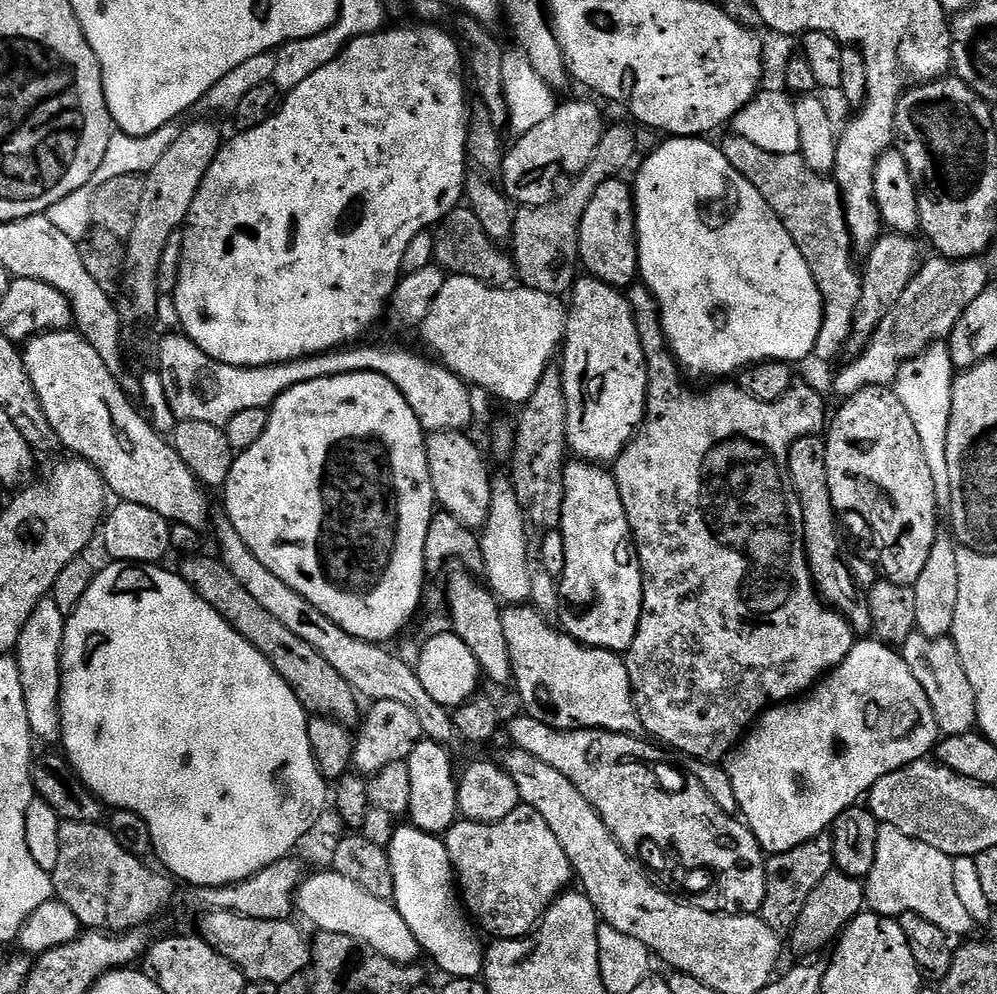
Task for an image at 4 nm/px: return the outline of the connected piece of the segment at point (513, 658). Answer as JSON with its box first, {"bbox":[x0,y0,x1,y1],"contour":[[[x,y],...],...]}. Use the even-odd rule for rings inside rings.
{"bbox":[501,606,641,734],"contour":[[[508,606],[501,611],[502,630],[506,633],[506,646],[510,646],[510,662],[514,689],[524,703],[523,711],[551,728],[601,728],[607,732],[636,734],[641,731],[636,716],[636,703],[632,697],[630,674],[625,657],[619,652],[588,648],[561,630],[549,617],[531,606]]]}

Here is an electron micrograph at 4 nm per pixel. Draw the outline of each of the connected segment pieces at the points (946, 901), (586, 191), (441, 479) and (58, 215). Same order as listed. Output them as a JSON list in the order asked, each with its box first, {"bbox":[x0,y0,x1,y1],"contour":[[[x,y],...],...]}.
[{"bbox":[864,824,974,937],"contour":[[[881,824],[874,870],[870,870],[864,884],[867,907],[880,916],[893,918],[913,912],[946,930],[950,937],[967,937],[967,932],[974,928],[974,921],[955,890],[952,862],[953,857],[942,854],[942,850],[934,850],[934,846],[926,846],[926,842],[918,838],[910,838],[910,834],[902,834],[902,830],[894,826]]]},{"bbox":[510,124,637,297],"contour":[[[616,124],[613,128],[612,125],[605,127],[602,142],[598,142],[598,150],[594,150],[594,158],[590,158],[590,166],[586,166],[586,170],[582,170],[580,175],[563,189],[562,194],[548,204],[537,208],[521,207],[517,211],[510,241],[510,255],[516,262],[516,275],[523,287],[558,297],[571,293],[581,267],[582,214],[586,214],[586,206],[590,206],[590,198],[594,198],[594,193],[598,186],[602,186],[602,182],[623,177],[624,171],[633,167],[637,129],[632,128],[627,128],[624,124]]]},{"bbox":[427,432,493,530],"contour":[[[433,432],[427,437],[428,461],[430,462],[430,482],[434,486],[437,505],[448,512],[458,522],[473,530],[483,529],[490,514],[490,494],[492,493],[493,477],[488,476],[488,464],[480,453],[480,448],[464,432]]]},{"bbox":[46,122,181,242],"contour":[[[173,122],[162,126],[162,130],[154,130],[154,134],[145,136],[131,136],[119,130],[113,131],[110,146],[106,146],[106,158],[102,158],[102,166],[98,166],[98,170],[94,170],[94,178],[90,178],[90,182],[86,182],[86,186],[74,190],[74,194],[66,194],[66,198],[62,198],[62,202],[54,202],[54,206],[50,206],[46,213],[48,220],[54,222],[54,226],[58,226],[58,230],[62,230],[62,234],[66,234],[66,238],[77,242],[83,240],[94,227],[92,223],[94,194],[98,194],[98,190],[106,182],[110,182],[110,178],[122,178],[122,174],[138,176],[154,170],[154,166],[158,166],[158,161],[162,159],[162,154],[166,154],[166,150],[170,150],[174,138],[178,138],[180,129],[181,125]]]}]

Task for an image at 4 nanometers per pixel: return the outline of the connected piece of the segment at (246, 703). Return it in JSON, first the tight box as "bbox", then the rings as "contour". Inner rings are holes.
{"bbox":[60,562,330,888],"contour":[[[112,562],[107,566],[109,568],[103,569],[101,567],[97,571],[95,578],[92,579],[90,590],[86,590],[82,602],[70,613],[64,625],[64,645],[60,655],[60,713],[62,714],[60,738],[62,741],[62,752],[68,763],[80,775],[81,782],[98,797],[101,804],[112,810],[118,808],[130,810],[144,819],[146,826],[150,826],[150,838],[152,839],[152,851],[155,859],[160,859],[169,868],[167,871],[177,881],[179,881],[178,879],[185,880],[186,883],[192,884],[191,886],[196,888],[221,888],[227,884],[248,880],[254,874],[261,872],[266,866],[291,857],[295,853],[292,851],[295,848],[297,850],[304,835],[311,830],[324,809],[327,809],[330,804],[329,781],[325,780],[323,774],[318,770],[316,759],[310,746],[310,734],[308,733],[309,713],[305,712],[302,702],[298,702],[294,690],[282,679],[278,674],[278,670],[274,670],[274,666],[270,666],[268,659],[254,646],[250,646],[250,642],[246,642],[246,638],[242,638],[242,634],[238,634],[238,630],[234,630],[234,626],[230,622],[226,622],[222,618],[222,614],[218,614],[218,610],[214,610],[214,606],[210,606],[210,602],[202,602],[202,598],[198,598],[196,591],[175,571],[167,572],[164,566],[160,564],[122,564]]]}

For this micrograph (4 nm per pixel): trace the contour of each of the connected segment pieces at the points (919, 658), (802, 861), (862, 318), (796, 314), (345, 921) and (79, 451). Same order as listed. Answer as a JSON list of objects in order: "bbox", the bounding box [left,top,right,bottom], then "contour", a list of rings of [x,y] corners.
[{"bbox":[902,632,977,737],"contour":[[[912,632],[902,645],[902,655],[906,666],[910,666],[910,674],[918,678],[918,686],[922,686],[922,690],[926,690],[926,698],[930,698],[934,722],[938,722],[941,737],[973,731],[977,727],[974,686],[970,686],[970,678],[966,678],[962,658],[951,638],[930,638],[921,632]]]},{"bbox":[759,834,834,938],"contour":[[[828,834],[802,842],[794,846],[794,850],[769,855],[766,860],[766,898],[759,910],[766,926],[781,938],[791,934],[798,922],[798,914],[802,914],[802,906],[806,906],[806,898],[810,898],[814,886],[818,886],[818,882],[822,882],[833,868],[834,846]]]},{"bbox":[845,234,921,358],"contour":[[[884,234],[876,241],[875,246],[867,251],[868,261],[862,264],[862,298],[858,298],[857,309],[854,310],[852,336],[845,344],[845,353],[850,354],[849,357],[855,358],[864,351],[882,318],[890,314],[894,302],[898,302],[906,286],[910,286],[912,277],[918,271],[918,261],[921,259],[914,241],[916,240],[911,235]]]},{"bbox":[634,136,824,378],"contour":[[[678,136],[665,139],[644,160],[640,169],[637,167],[634,179],[634,195],[636,197],[636,245],[638,246],[639,279],[652,291],[656,304],[660,307],[660,321],[664,336],[668,340],[668,349],[676,357],[677,364],[689,377],[716,376],[712,378],[728,378],[741,370],[747,370],[753,364],[763,364],[770,360],[781,362],[797,362],[811,357],[814,353],[814,342],[818,342],[818,330],[822,330],[822,314],[824,303],[818,290],[818,282],[814,282],[814,274],[810,274],[810,266],[806,266],[806,258],[802,258],[802,250],[794,246],[794,238],[790,238],[790,230],[782,226],[778,214],[770,210],[766,198],[726,162],[723,151],[711,144],[708,138]]]},{"bbox":[296,870,422,965],"contour":[[[331,870],[311,876],[301,883],[296,893],[296,908],[313,924],[313,929],[346,934],[360,944],[370,945],[395,964],[415,965],[419,961],[416,959],[422,956],[422,946],[392,900],[374,898],[374,894],[366,894],[358,882],[350,882],[350,878],[342,878],[342,874]]]},{"bbox":[22,330,209,530],"contour":[[[75,330],[43,332],[23,345],[22,355],[30,382],[34,382],[38,402],[42,402],[42,410],[46,410],[46,418],[50,418],[50,426],[54,426],[54,434],[58,434],[61,445],[65,449],[68,447],[73,457],[92,463],[102,474],[113,497],[120,496],[116,498],[123,503],[155,510],[172,524],[185,524],[201,530],[209,527],[208,500],[200,481],[190,474],[190,466],[178,458],[171,443],[153,428],[151,419],[132,405],[135,404],[133,397],[125,394],[117,376],[106,370],[106,362],[98,358],[98,350],[94,350],[84,336]]]}]

